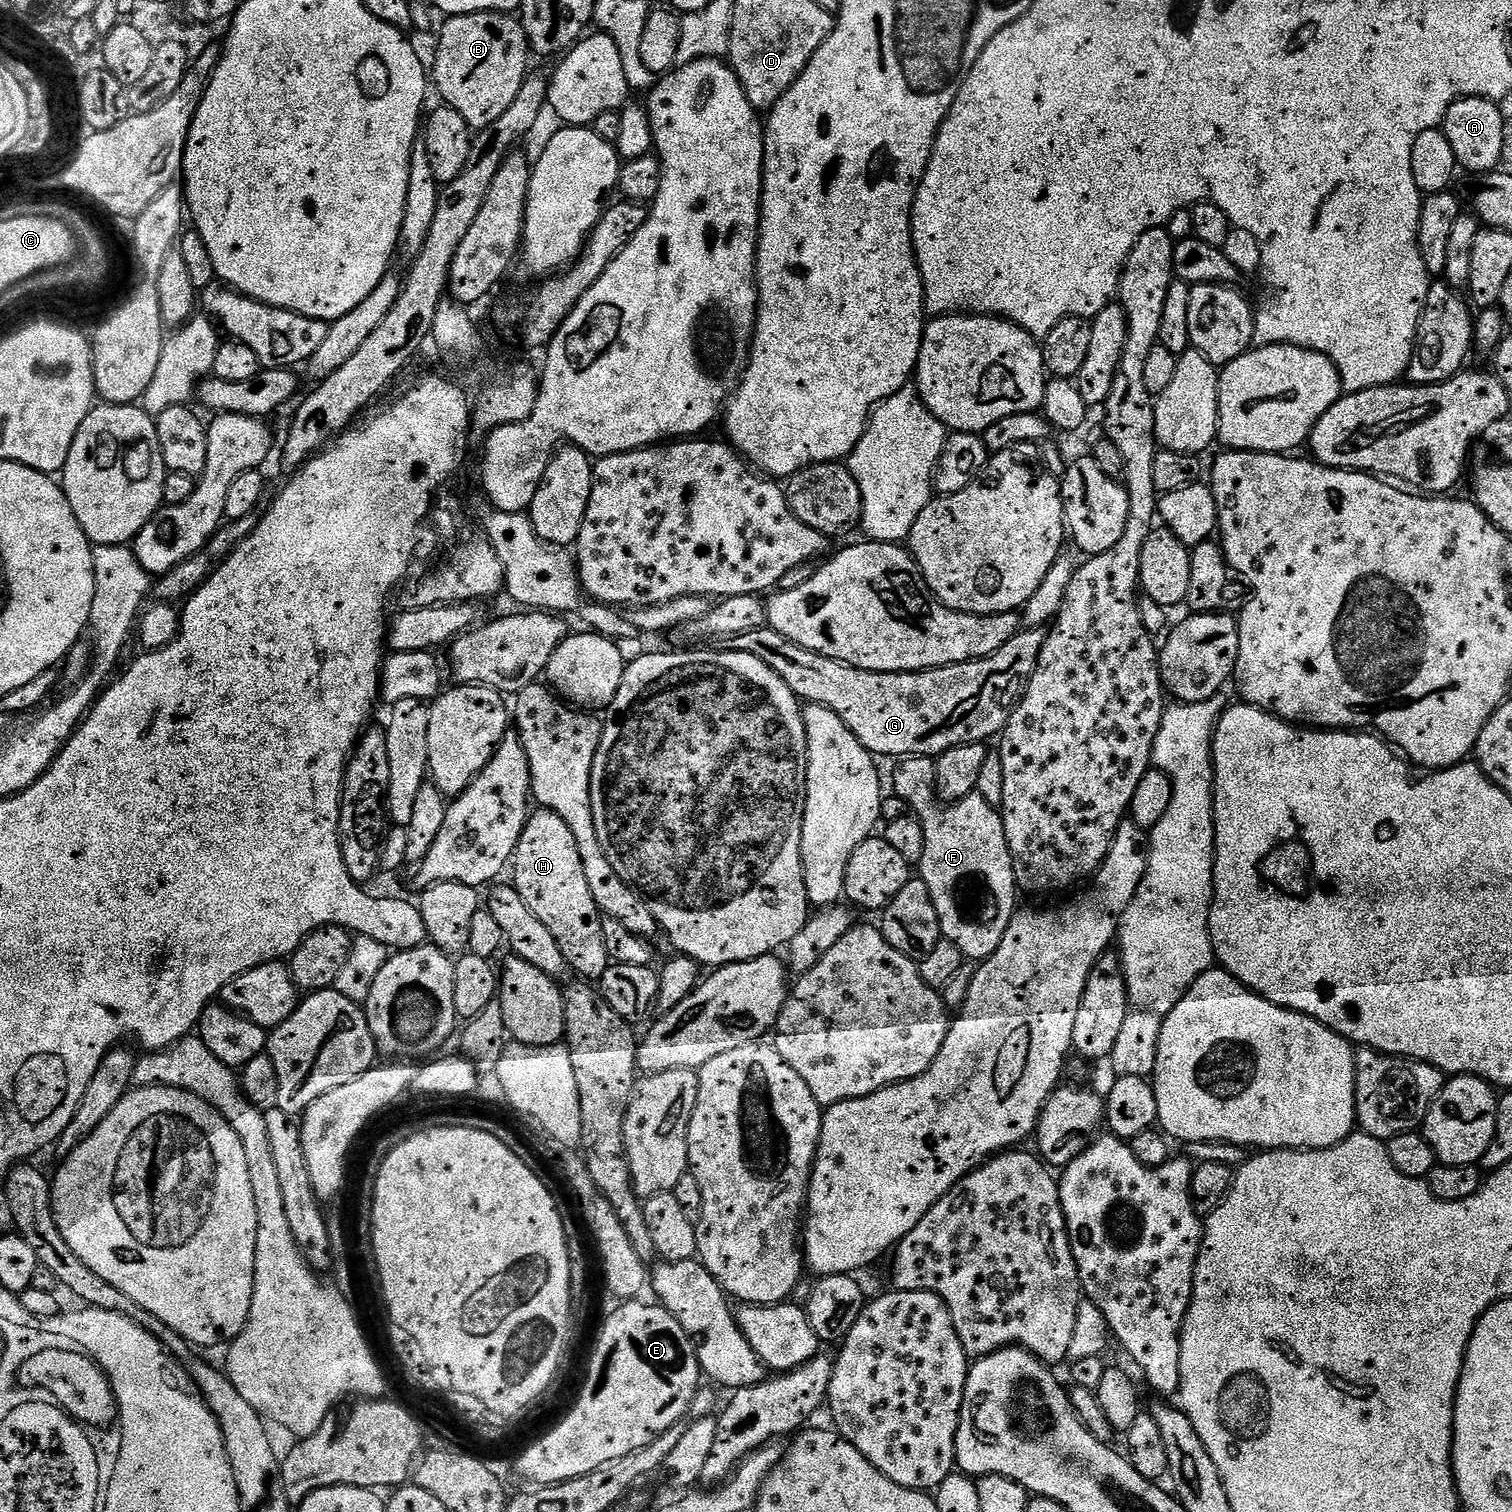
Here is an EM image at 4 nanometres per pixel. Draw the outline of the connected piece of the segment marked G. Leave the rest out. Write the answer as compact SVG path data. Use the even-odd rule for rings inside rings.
M767 626L727 637L726 648L729 652L754 654L754 658L766 662L766 666L770 666L770 670L774 670L774 674L778 674L778 678L782 678L782 682L786 682L786 686L790 686L792 693L801 701L834 710L834 714L838 714L838 718L850 726L850 734L854 734L854 738L858 738L858 742L862 742L862 746L873 757L935 758L951 748L988 742L991 736L996 738L1003 733L1010 714L1020 703L1020 697L1028 687L1028 680L1034 674L1045 635L1044 628L1024 628L1014 638L1010 638L1002 650L986 658L965 664L951 664L945 668L926 668L923 672L871 672L851 668L841 660L806 650Z

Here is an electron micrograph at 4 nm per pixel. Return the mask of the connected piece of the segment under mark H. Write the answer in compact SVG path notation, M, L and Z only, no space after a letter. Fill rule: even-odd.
M549 808L533 811L522 830L510 876L511 872L511 883L522 894L522 902L554 934L554 942L558 942L569 969L585 981L599 982L610 963L602 934L604 916L594 902L594 894L590 894L586 870L582 870L582 858L578 858L578 842L574 842L570 826Z

